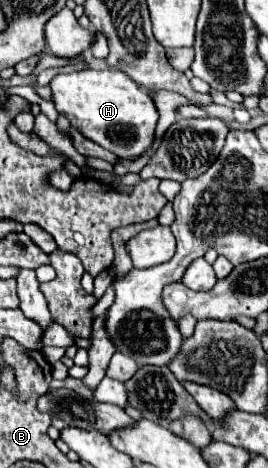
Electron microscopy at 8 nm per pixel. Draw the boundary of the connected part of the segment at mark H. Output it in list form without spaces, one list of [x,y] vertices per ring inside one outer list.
[[[83,68],[71,74],[57,74],[49,86],[55,110],[85,138],[97,142],[119,158],[137,158],[151,146],[159,114],[151,96],[127,74],[111,68]]]

